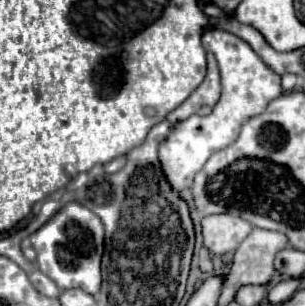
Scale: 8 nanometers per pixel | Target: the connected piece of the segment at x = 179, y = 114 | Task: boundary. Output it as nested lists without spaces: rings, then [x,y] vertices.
[[[207,52],[207,76],[205,76],[205,80],[201,82],[201,86],[181,106],[177,106],[167,116],[167,120],[171,124],[177,124],[177,122],[189,118],[191,114],[195,114],[201,106],[215,106],[219,96],[221,96],[221,84],[219,84],[217,60],[215,60],[213,52]]]

